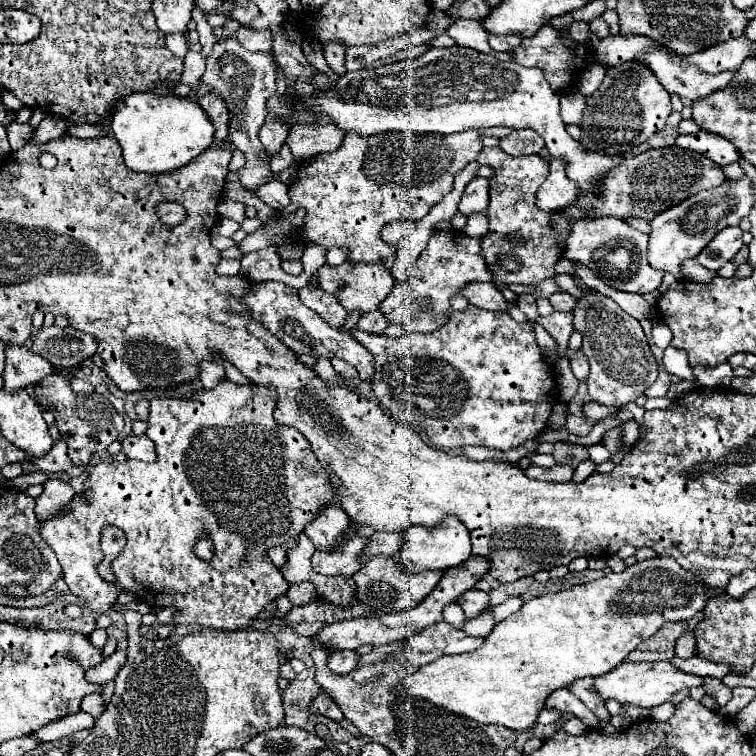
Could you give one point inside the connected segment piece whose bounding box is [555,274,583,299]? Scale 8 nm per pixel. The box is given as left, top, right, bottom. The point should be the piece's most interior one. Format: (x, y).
(565, 283)

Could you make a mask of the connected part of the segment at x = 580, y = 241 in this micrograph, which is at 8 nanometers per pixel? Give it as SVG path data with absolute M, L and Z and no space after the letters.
M599 217L599 219L569 219L569 237L567 237L567 247L565 247L565 257L569 261L579 261L593 269L599 279L605 281L605 285L617 289L617 291L627 291L627 293L653 293L661 285L663 273L657 269L651 269L647 263L647 241L649 237L633 227L629 227L623 219L617 217Z

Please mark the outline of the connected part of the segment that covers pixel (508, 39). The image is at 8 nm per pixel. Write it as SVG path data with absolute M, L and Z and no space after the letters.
M491 35L489 37L489 45L495 51L511 51L521 43L521 37L517 35Z

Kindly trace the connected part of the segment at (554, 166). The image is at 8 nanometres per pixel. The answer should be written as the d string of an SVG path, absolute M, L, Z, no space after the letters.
M551 159L549 175L537 191L535 205L541 211L557 211L571 205L577 197L577 187L565 175L565 163L559 159Z

